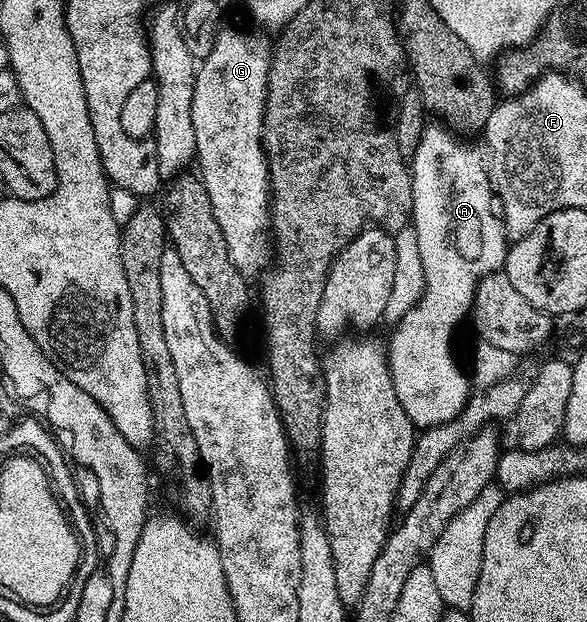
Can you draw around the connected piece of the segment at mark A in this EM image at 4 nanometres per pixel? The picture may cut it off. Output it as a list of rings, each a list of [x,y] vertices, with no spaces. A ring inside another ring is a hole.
[[[428,123],[409,160],[413,186],[411,224],[421,250],[421,266],[425,266],[425,290],[415,306],[394,325],[395,333],[391,341],[386,341],[385,347],[394,389],[397,390],[397,402],[401,402],[401,410],[405,410],[411,423],[421,430],[457,418],[467,404],[467,397],[472,395],[472,381],[455,361],[451,343],[455,340],[459,323],[468,319],[479,281],[491,272],[500,271],[507,262],[507,231],[503,229],[500,213],[493,203],[491,177],[487,175],[484,157],[480,149],[478,152],[470,148],[463,140],[466,139],[457,138],[456,133],[442,123]]]

